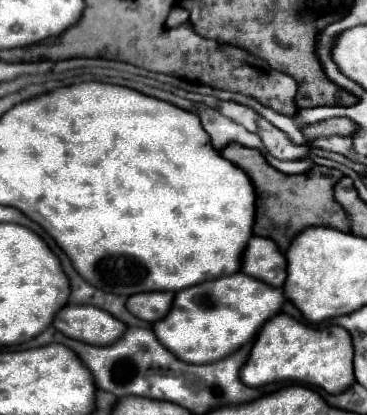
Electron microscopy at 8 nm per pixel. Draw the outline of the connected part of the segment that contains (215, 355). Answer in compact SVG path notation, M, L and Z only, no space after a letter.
M241 271L175 293L171 311L153 323L155 337L185 363L213 363L245 345L285 303L283 289L267 287Z

